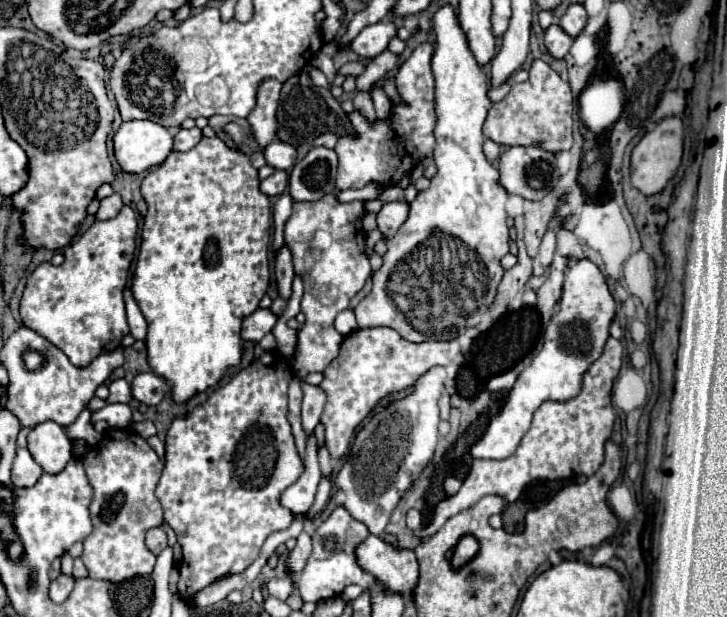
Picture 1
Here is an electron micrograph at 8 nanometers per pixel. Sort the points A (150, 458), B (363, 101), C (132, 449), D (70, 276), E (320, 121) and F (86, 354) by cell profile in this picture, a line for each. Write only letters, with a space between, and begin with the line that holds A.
A C
B
D F
E

